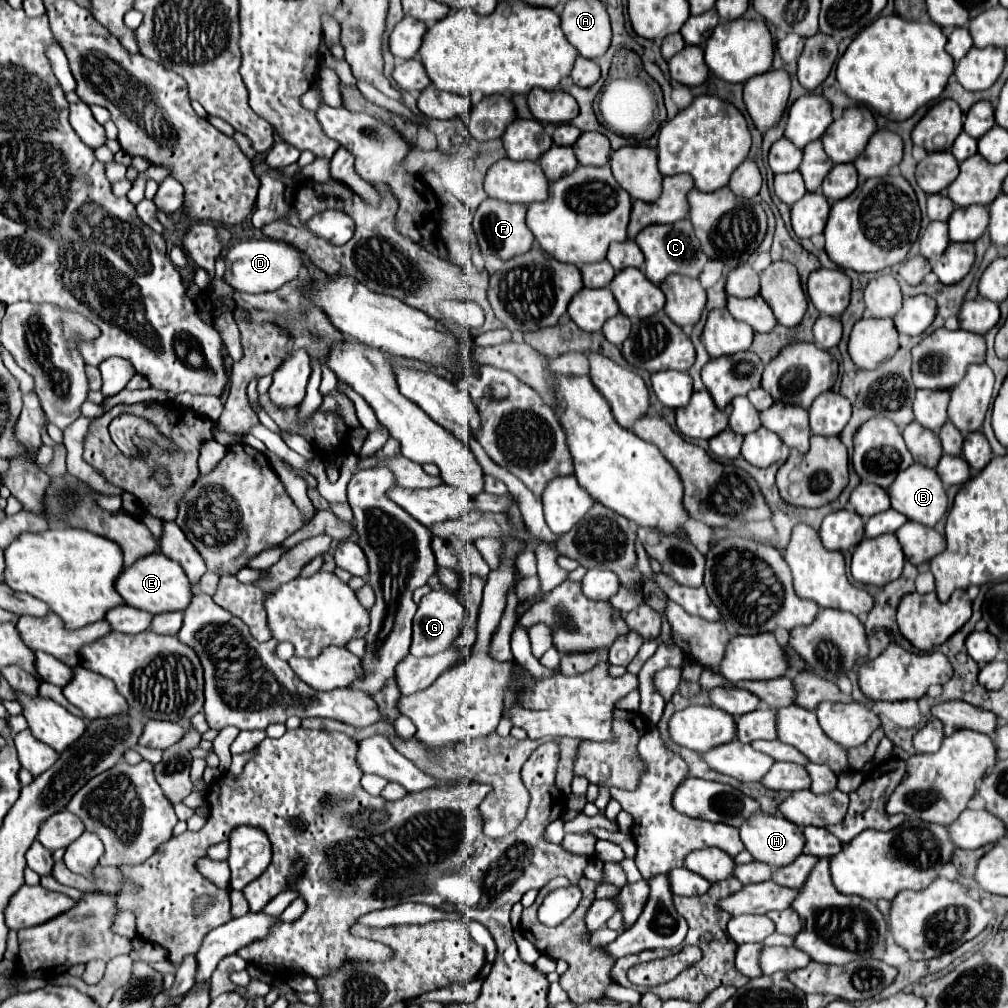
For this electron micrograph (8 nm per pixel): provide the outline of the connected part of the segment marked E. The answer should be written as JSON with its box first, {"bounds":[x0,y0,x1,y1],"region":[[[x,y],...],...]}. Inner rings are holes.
{"bounds":[116,550,190,614],"region":[[[156,550],[154,554],[148,554],[146,558],[138,558],[134,566],[128,566],[122,570],[122,574],[116,578],[116,592],[124,598],[128,606],[146,610],[150,614],[160,614],[160,612],[172,612],[172,610],[184,610],[190,600],[190,582],[178,562],[172,558],[166,558]]]}

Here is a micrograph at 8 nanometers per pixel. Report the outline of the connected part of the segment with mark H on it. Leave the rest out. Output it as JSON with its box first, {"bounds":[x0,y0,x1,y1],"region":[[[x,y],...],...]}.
{"bounds":[740,812,804,868],"region":[[[758,812],[750,816],[740,826],[740,838],[754,860],[772,868],[788,866],[804,848],[802,828],[780,814]]]}

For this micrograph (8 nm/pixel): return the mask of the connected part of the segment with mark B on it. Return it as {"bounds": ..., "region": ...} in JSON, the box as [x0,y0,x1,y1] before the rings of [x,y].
{"bounds":[890,464,946,526],"region":[[[912,464],[890,486],[892,508],[908,520],[934,526],[946,512],[946,492],[936,470]]]}

